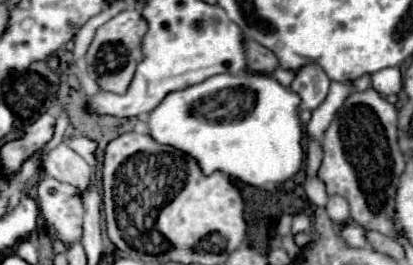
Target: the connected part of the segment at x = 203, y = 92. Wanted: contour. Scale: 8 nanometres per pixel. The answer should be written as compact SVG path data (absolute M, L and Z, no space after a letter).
M217 74L201 84L189 86L185 90L169 92L157 108L153 108L145 122L149 128L149 136L157 144L167 144L173 148L179 148L181 152L187 152L193 156L205 176L219 170L233 178L243 180L251 186L263 186L267 182L285 182L293 178L303 162L303 124L297 116L299 108L299 96L295 96L289 88L281 86L273 76L269 74Z

